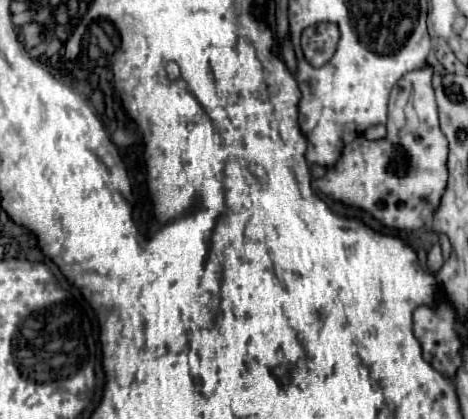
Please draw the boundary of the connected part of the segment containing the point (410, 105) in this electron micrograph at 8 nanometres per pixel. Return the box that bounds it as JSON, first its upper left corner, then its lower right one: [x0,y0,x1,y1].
[313,65,449,231]

